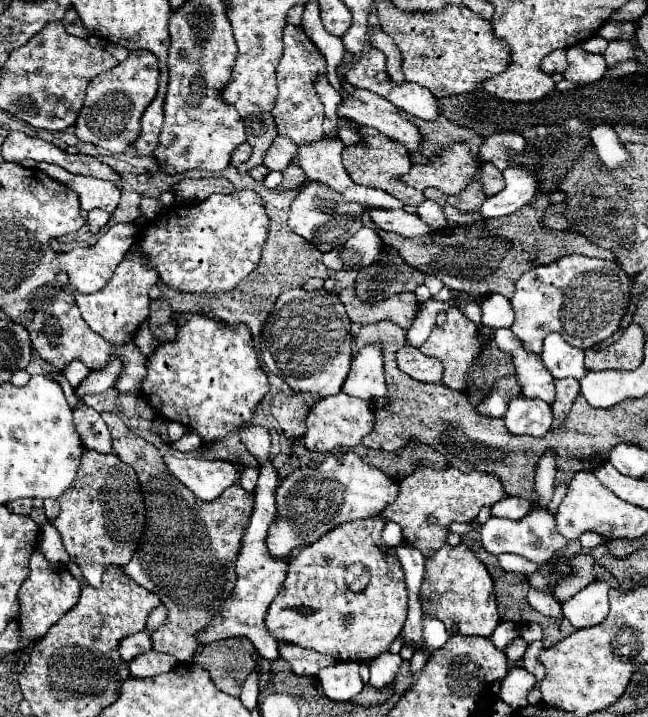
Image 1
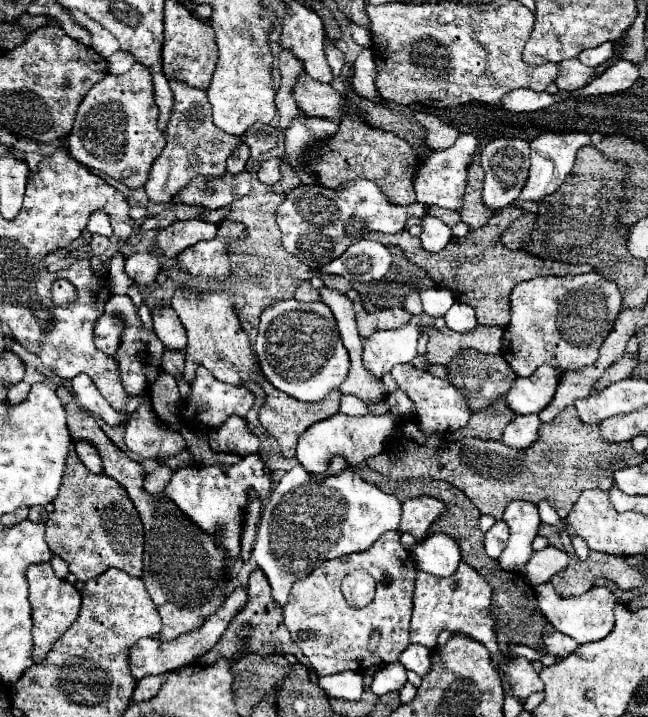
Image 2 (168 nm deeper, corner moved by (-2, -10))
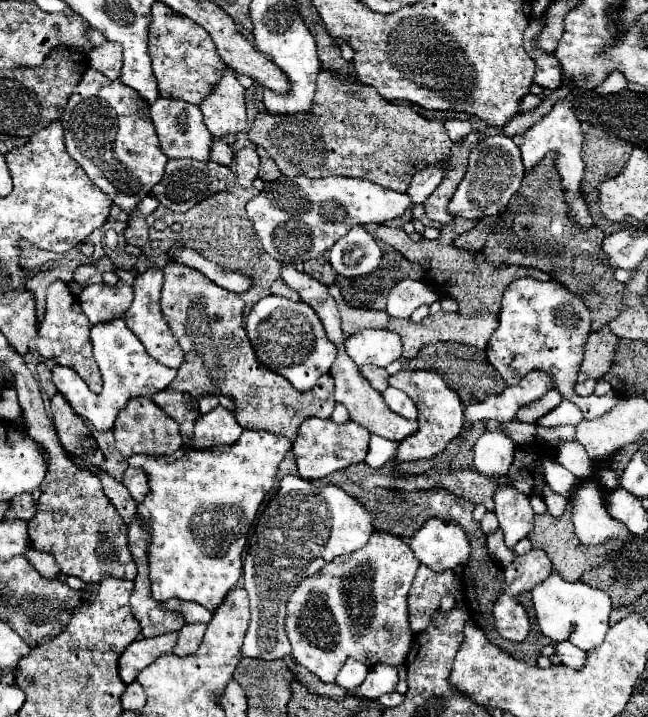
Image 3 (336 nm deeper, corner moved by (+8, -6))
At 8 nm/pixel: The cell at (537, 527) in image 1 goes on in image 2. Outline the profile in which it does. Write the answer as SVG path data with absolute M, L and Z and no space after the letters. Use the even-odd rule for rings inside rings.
M498 520L484 536L484 548L490 558L498 558L508 542L508 526L504 520Z

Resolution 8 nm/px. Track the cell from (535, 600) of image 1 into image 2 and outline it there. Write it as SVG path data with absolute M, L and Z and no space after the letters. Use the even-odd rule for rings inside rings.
M544 624L544 636L542 636L544 644L546 644L546 652L552 656L568 656L570 652L574 652L574 648L578 646L576 640L572 640L570 636L558 632L552 624Z

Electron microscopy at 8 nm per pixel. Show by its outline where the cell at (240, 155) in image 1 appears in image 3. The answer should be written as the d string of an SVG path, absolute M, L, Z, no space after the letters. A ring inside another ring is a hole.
M234 134L228 136L212 136L212 148L210 148L210 160L222 166L230 166L234 156Z

